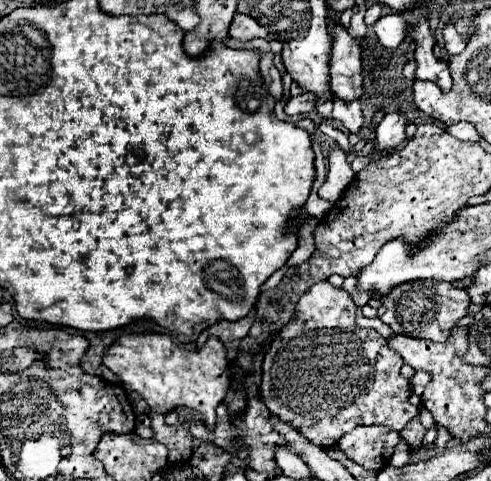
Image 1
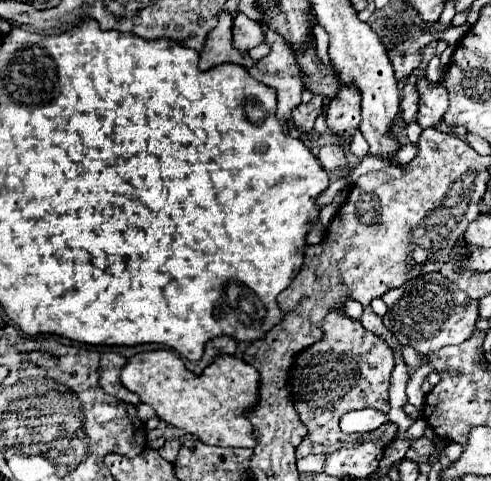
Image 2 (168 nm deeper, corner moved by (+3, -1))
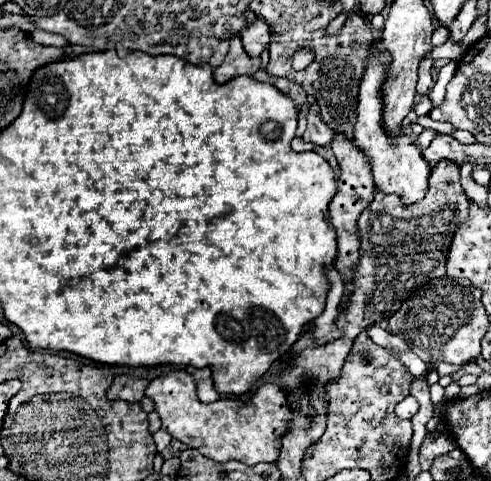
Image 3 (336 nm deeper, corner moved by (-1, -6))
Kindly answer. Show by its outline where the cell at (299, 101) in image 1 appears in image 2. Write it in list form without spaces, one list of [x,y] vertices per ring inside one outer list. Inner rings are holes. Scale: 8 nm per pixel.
[[[313,96],[311,102],[301,104],[293,110],[293,122],[301,132],[311,132],[321,112],[323,112],[323,96]]]

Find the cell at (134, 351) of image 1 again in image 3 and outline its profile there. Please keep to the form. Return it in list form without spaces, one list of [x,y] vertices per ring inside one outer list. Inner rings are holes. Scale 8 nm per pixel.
[[[171,369],[169,373],[163,373],[155,379],[151,379],[147,389],[145,389],[145,397],[149,397],[155,403],[155,411],[159,413],[159,417],[163,421],[163,429],[173,439],[179,439],[187,447],[197,449],[205,457],[219,461],[219,463],[225,463],[229,459],[239,459],[245,465],[257,465],[261,461],[273,463],[279,457],[279,449],[281,449],[281,441],[277,441],[277,439],[287,431],[287,421],[293,417],[289,411],[289,405],[287,405],[287,395],[279,385],[263,381],[259,385],[259,391],[249,393],[249,399],[245,399],[245,397],[223,397],[223,399],[217,399],[215,403],[203,403],[195,395],[193,377],[183,369]]]

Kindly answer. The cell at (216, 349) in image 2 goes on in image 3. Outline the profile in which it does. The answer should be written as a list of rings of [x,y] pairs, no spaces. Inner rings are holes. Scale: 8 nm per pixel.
[[[185,367],[187,373],[193,375],[193,379],[197,381],[197,395],[203,403],[211,403],[219,399],[219,393],[213,389],[213,377],[209,369],[193,369],[193,367]]]

